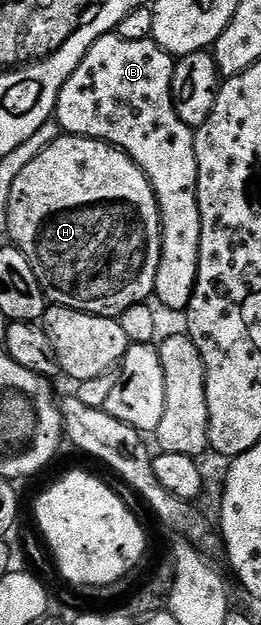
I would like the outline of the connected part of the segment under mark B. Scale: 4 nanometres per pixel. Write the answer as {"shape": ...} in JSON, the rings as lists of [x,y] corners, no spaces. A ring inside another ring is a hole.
{"shape":[[[117,34],[102,36],[91,46],[88,54],[84,54],[80,66],[76,66],[76,70],[64,82],[64,86],[60,90],[60,98],[56,109],[56,124],[58,120],[63,133],[71,136],[83,136],[89,140],[102,140],[105,144],[111,144],[112,147],[120,149],[121,152],[125,152],[129,156],[130,161],[148,178],[148,182],[156,194],[158,213],[162,215],[162,253],[160,254],[160,266],[156,270],[156,286],[154,287],[153,299],[155,301],[159,300],[168,311],[182,314],[185,313],[186,307],[190,305],[190,299],[196,286],[196,278],[198,277],[202,223],[200,222],[200,206],[198,205],[198,163],[196,162],[196,146],[194,145],[195,129],[188,127],[184,122],[180,122],[180,118],[176,114],[174,99],[172,98],[172,74],[174,73],[175,63],[175,57],[171,56],[169,52],[165,52],[159,44],[154,43],[153,39],[128,42],[124,38],[117,36]]]}

